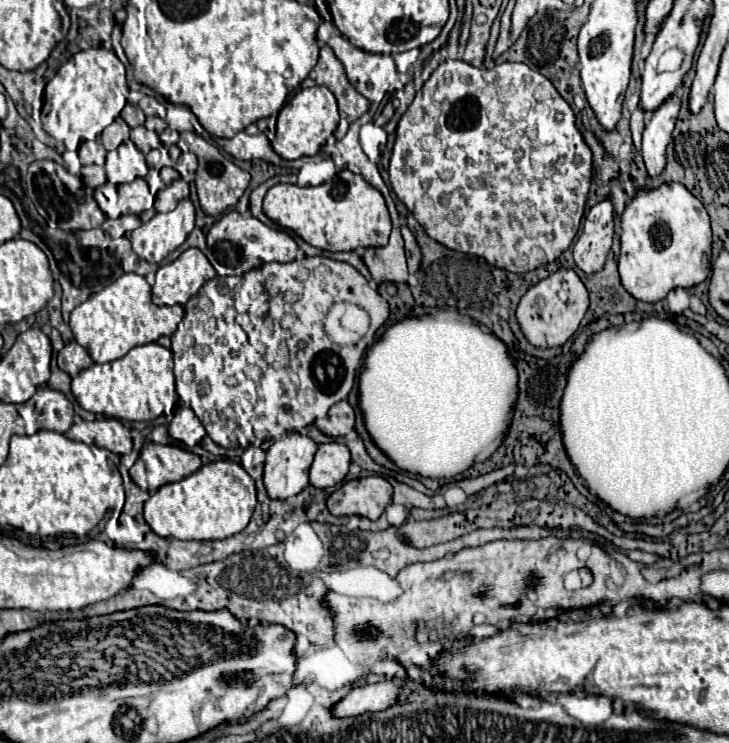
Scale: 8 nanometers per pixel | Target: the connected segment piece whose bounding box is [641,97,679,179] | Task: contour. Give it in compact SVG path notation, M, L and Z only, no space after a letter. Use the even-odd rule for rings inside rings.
M671 97L657 111L653 111L649 123L643 131L643 161L651 179L659 177L665 169L665 149L671 141L671 133L675 127L675 119L679 113L679 99Z

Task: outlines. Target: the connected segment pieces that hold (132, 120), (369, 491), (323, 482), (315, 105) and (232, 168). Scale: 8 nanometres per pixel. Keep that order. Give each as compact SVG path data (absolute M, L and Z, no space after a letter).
M127 103L127 105L123 107L120 117L123 117L123 121L125 121L130 128L143 125L146 120L143 111L138 106L131 105L131 103Z
M379 475L351 479L327 497L327 509L337 517L361 515L367 519L379 519L391 503L391 489L393 487Z
M331 441L319 445L319 451L311 465L311 485L317 489L327 489L341 483L349 471L349 463L349 449L343 443Z
M327 87L301 89L285 103L285 107L278 114L272 147L283 159L299 159L315 155L321 149L321 145L333 135L337 123L339 123L337 101Z
M183 133L183 139L187 141L189 151L193 151L197 155L197 159L199 159L199 167L197 167L197 175L195 175L195 187L197 187L201 209L209 217L221 215L225 209L229 209L231 205L235 205L239 201L239 197L247 189L251 177L249 177L247 171L243 171L241 167L237 167L235 163L225 159L217 147L207 143L197 133Z

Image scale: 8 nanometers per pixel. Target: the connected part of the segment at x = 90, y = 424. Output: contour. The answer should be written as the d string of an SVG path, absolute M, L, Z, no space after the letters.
M97 419L75 423L67 433L69 439L81 441L87 445L97 445L117 455L127 455L133 449L131 433L119 419Z

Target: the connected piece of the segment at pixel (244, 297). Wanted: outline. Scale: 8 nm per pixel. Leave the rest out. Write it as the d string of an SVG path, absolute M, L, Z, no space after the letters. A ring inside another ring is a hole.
M303 257L303 259L295 259L291 263L265 263L257 269L251 269L247 271L245 275L241 277L213 277L211 281L207 281L199 293L195 297L191 297L187 303L185 303L185 315L177 327L177 331L171 335L171 353L173 353L173 359L175 359L175 385L177 385L177 395L189 403L189 407L195 411L195 415L199 417L199 421L203 423L207 435L221 447L227 447L227 449L235 449L235 447L259 447L263 441L269 441L269 439L279 439L281 433L285 431L301 431L301 427L313 423L315 419L319 417L325 417L329 407L335 405L337 401L343 401L347 399L351 387L353 387L353 379L355 379L355 373L361 365L361 359L363 359L363 353L365 349L375 341L375 331L387 321L389 317L389 305L387 301L377 293L373 291L369 285L367 285L367 279L351 265L347 263L341 263L341 261L333 261L333 259L327 259L327 257ZM335 301L349 301L349 303L355 303L355 305L361 305L369 317L371 317L371 327L369 327L369 333L353 347L343 347L343 345L337 345L337 343L331 343L331 339L327 337L325 329L323 329L323 319L331 307L331 303ZM285 315L291 315L297 319L299 323L299 331L295 331L295 335L289 335L289 331L281 325L283 323L283 317Z

